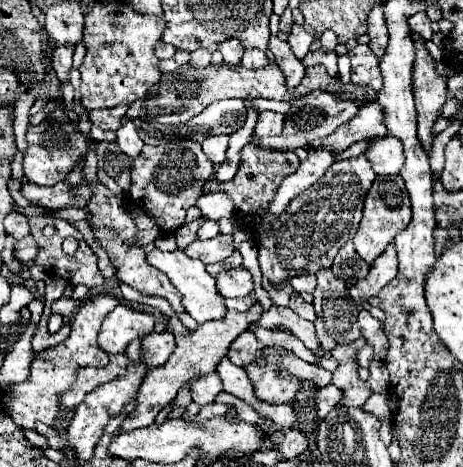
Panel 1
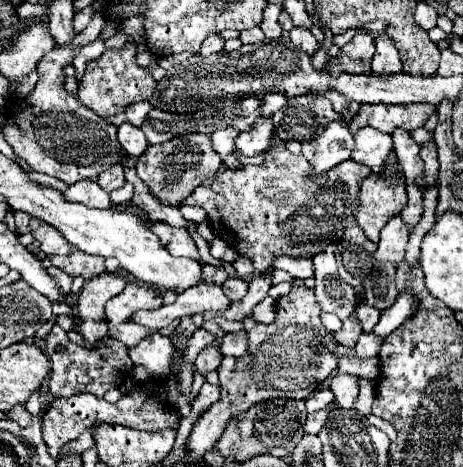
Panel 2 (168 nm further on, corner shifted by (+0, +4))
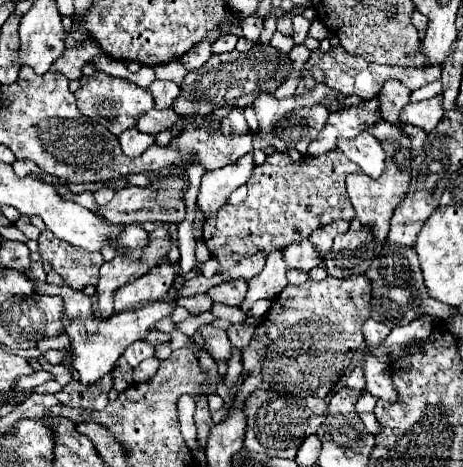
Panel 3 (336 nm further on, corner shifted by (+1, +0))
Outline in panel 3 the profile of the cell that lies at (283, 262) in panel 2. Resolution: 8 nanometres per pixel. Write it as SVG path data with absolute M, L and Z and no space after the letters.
M309 238L307 240L299 240L295 244L289 244L285 248L283 256L285 256L287 266L299 268L299 270L305 270L305 272L309 272L309 270L313 270L315 266L321 264L317 248L311 244Z

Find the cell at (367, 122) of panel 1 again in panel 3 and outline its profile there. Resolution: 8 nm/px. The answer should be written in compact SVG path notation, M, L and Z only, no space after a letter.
M441 96L407 104L401 112L403 122L407 120L407 124L413 124L425 132L431 132L437 126L439 118L443 118L443 98Z

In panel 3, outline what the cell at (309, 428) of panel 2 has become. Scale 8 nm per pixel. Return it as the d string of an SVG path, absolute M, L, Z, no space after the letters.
M341 388L337 394L331 396L329 402L329 412L331 414L345 414L345 412L353 412L355 410L355 402L359 400L359 396L363 394L363 390L353 390L353 388Z

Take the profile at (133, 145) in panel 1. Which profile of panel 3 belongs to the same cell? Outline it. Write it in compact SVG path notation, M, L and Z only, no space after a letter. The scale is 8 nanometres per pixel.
M129 128L119 136L119 142L121 142L123 154L129 158L135 158L135 156L141 156L155 142L155 138L139 132L137 128Z

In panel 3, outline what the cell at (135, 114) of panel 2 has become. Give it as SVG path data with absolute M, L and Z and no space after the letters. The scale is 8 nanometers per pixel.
M149 110L147 114L143 114L137 122L137 130L139 132L147 132L151 136L157 136L163 130L169 130L171 126L175 126L179 120L179 114L175 110Z

